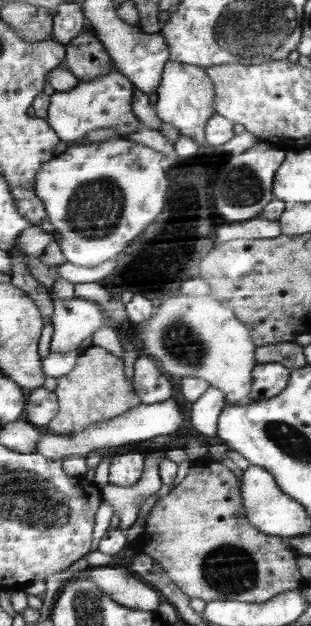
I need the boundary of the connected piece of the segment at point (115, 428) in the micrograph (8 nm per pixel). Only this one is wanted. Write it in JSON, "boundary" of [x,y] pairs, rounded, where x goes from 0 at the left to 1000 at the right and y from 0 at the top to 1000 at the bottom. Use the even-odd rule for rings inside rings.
{"boundary":[[[543,634],[505,644],[437,647],[376,666],[302,676],[235,695],[170,695],[167,692],[138,690],[109,722],[135,727],[145,733],[193,736],[203,728],[222,725],[267,728],[293,719],[338,720],[341,717],[383,716],[444,704],[473,704],[505,698],[505,695],[547,695],[576,685],[582,673],[588,673],[588,663],[576,655],[576,645]]]}

